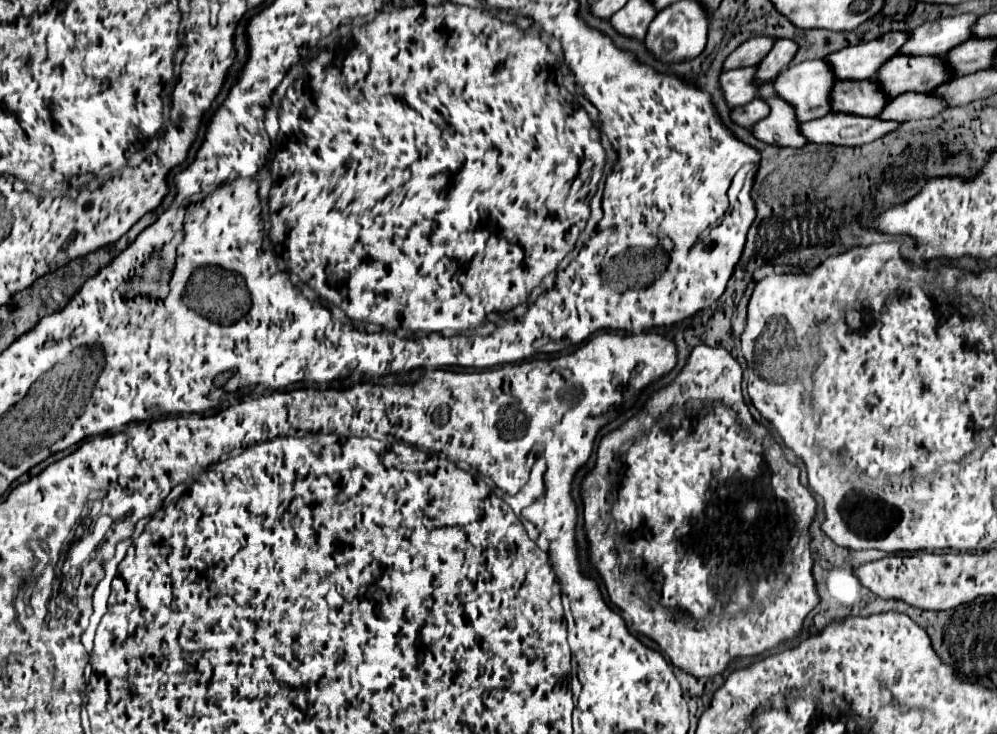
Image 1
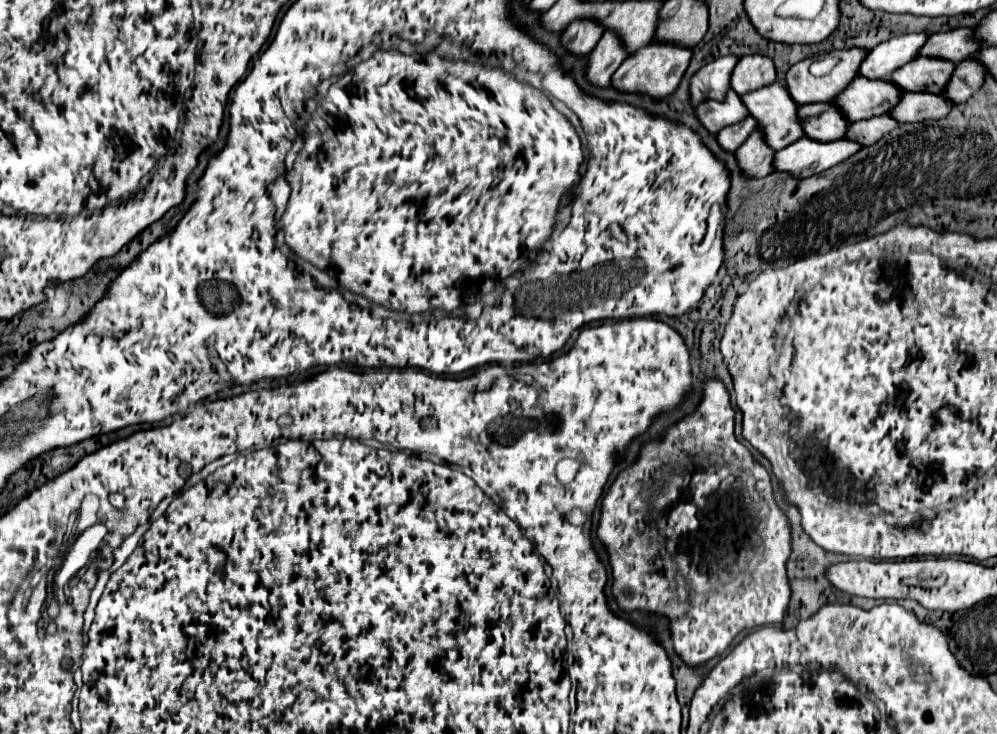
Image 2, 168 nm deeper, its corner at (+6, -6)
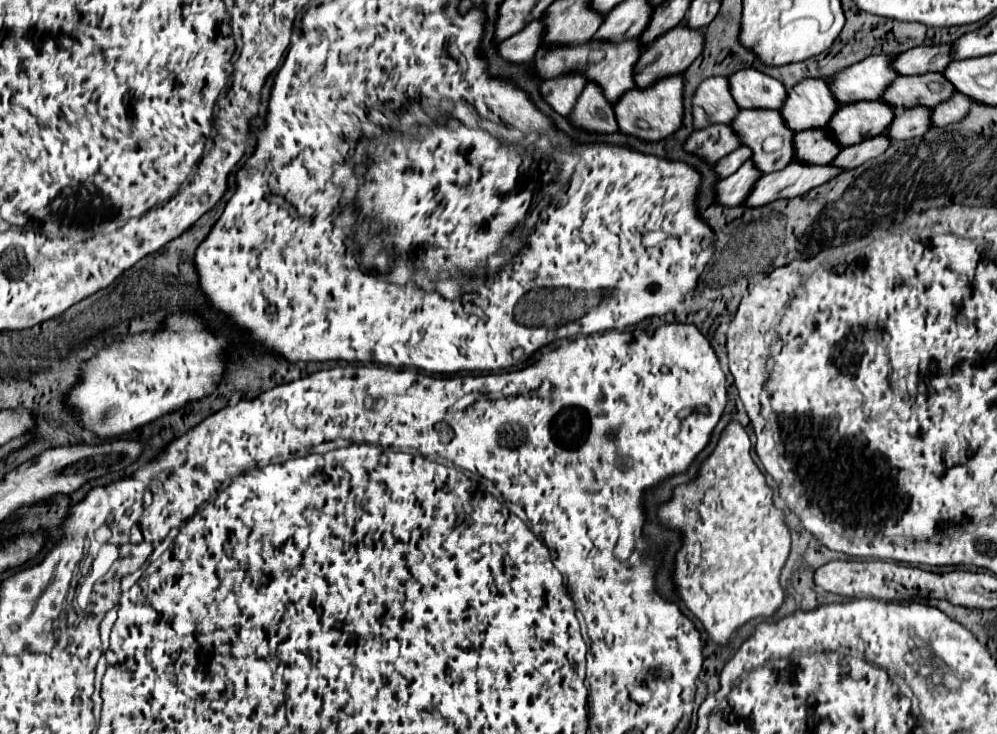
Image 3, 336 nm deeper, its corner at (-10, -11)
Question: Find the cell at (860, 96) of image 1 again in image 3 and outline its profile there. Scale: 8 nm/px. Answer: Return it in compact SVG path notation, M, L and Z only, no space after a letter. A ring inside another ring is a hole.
M808 129L792 137L794 161L804 165L828 165L838 153L840 147L832 141L826 129Z

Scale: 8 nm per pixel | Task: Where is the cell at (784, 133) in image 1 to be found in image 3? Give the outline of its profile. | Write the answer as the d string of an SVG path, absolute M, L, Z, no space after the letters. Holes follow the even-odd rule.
M746 161L734 175L716 183L716 187L714 187L716 203L724 205L724 207L740 205L748 197L754 181L758 181L758 179L760 179L760 173L756 173L756 169L752 169L752 161Z

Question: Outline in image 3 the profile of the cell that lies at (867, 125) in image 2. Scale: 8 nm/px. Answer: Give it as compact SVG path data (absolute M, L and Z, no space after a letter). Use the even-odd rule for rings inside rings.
M882 133L880 137L872 137L868 141L862 141L862 143L856 143L852 147L842 149L840 155L836 155L836 159L830 165L838 167L838 169L856 169L862 163L884 153L884 149L888 149L888 145L890 145L890 139L884 137L884 133Z

